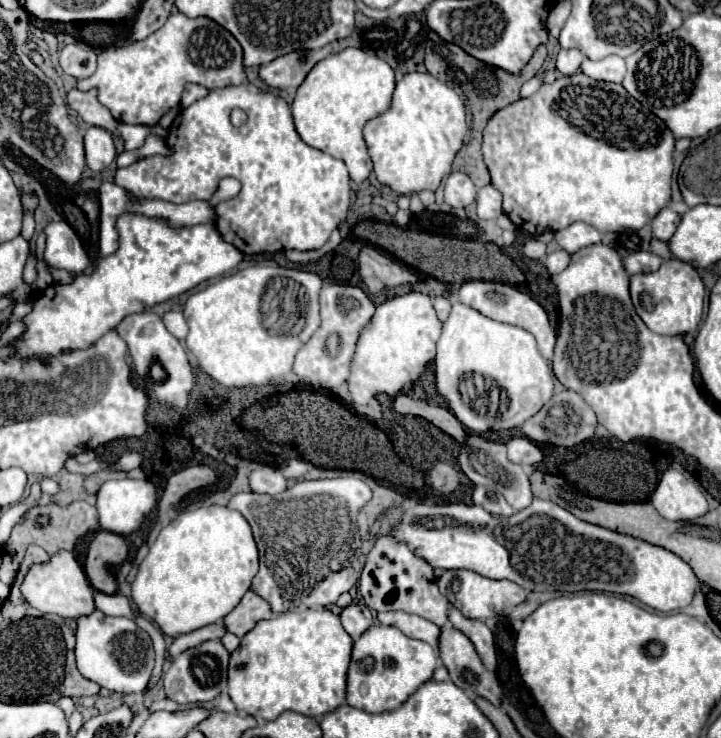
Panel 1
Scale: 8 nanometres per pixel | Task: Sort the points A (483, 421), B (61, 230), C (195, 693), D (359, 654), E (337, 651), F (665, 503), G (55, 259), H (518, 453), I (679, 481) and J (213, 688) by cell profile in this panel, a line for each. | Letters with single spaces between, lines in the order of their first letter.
A
B G
C J
D
E
F I
H

